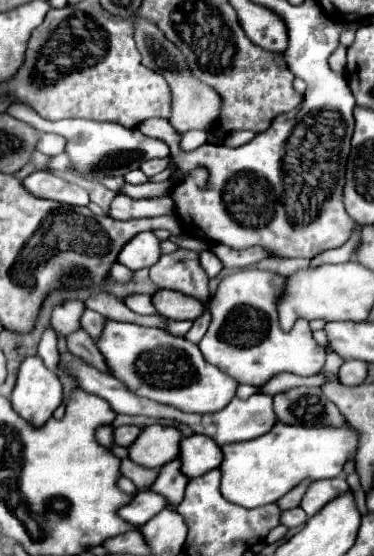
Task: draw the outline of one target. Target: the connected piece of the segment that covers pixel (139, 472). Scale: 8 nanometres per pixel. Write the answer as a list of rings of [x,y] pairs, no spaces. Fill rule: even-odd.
[[[128,458],[122,460],[120,472],[122,472],[126,478],[130,478],[138,490],[146,490],[146,488],[150,488],[150,486],[154,484],[154,480],[158,478],[158,470],[156,470],[156,468],[152,470],[152,468],[138,466],[138,464],[130,462]]]

